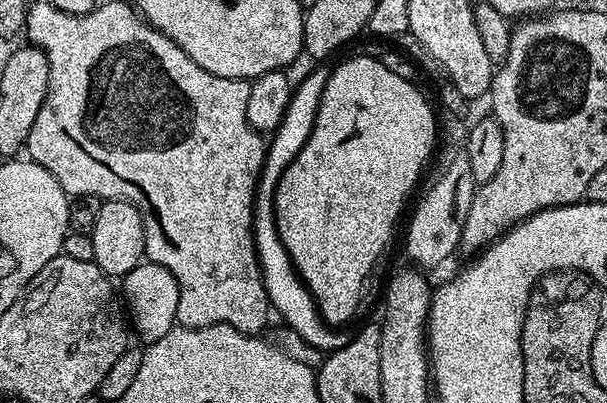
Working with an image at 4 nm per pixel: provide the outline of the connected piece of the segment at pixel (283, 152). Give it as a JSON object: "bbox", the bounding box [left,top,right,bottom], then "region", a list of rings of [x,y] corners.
{"bbox":[254,64,351,352],"region":[[[318,64],[315,70],[310,70],[302,79],[297,79],[293,87],[290,103],[284,112],[284,120],[280,120],[277,130],[273,131],[266,148],[266,163],[262,165],[262,174],[258,177],[258,189],[254,195],[254,246],[258,250],[258,265],[262,268],[262,279],[266,294],[270,297],[270,304],[275,315],[283,318],[282,322],[287,327],[294,329],[308,342],[323,352],[342,350],[351,345],[349,338],[342,328],[329,326],[318,311],[314,297],[310,295],[310,289],[302,283],[298,277],[292,260],[284,248],[284,244],[278,235],[278,225],[274,222],[274,193],[278,187],[278,181],[283,172],[292,164],[292,160],[304,148],[308,136],[314,127],[316,112],[320,108],[322,93],[326,82],[330,78],[330,70],[325,65]]]}

